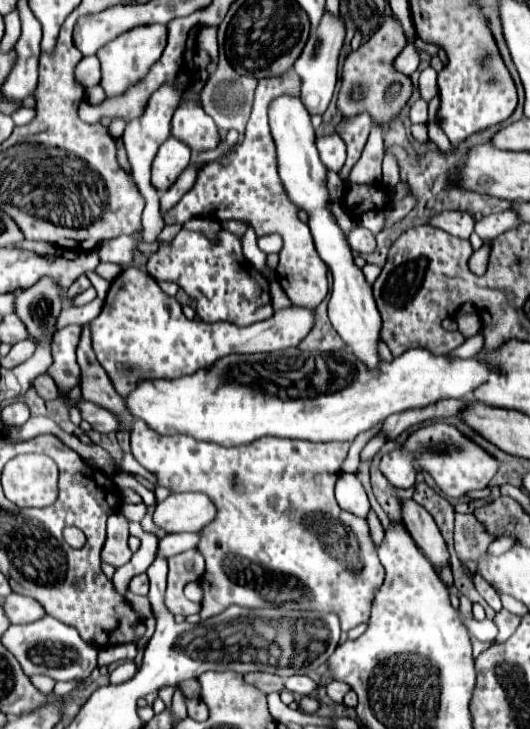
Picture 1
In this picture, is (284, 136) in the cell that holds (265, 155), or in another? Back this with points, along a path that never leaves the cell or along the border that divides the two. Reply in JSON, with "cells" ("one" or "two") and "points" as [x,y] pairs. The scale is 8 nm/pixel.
{"cells":"two","points":[[300,97],[284,94],[271,101],[268,108],[268,122],[276,145],[279,177],[292,204],[297,205],[300,210]]}

